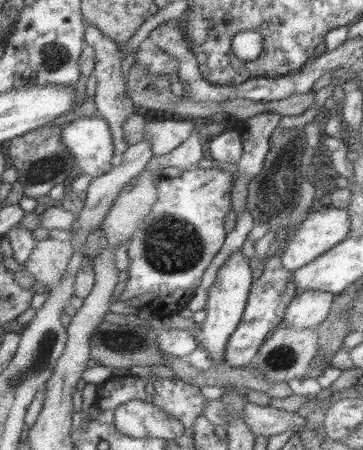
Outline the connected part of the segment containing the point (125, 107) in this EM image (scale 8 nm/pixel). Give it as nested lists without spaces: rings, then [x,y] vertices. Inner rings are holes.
[[[88,23],[84,31],[84,43],[89,47],[93,47],[95,54],[94,70],[91,73],[90,94],[95,102],[96,116],[101,117],[109,126],[114,147],[111,165],[117,166],[122,162],[124,149],[128,146],[124,138],[123,123],[127,122],[129,116],[136,113],[137,107],[126,94],[126,78],[121,70],[120,46],[103,35],[93,25],[88,25]]]

